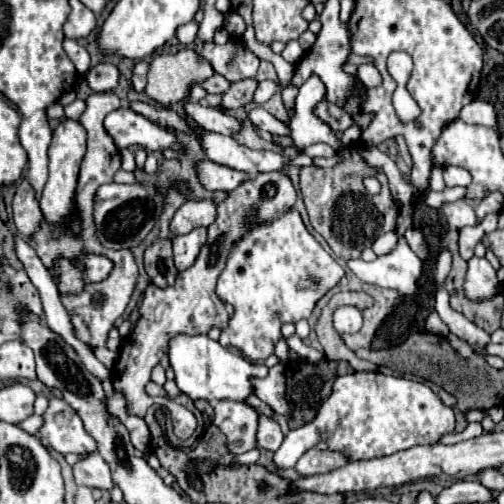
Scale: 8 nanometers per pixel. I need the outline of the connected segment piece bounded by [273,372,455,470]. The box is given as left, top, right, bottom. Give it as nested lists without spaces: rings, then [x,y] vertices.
[[[355,372],[333,382],[333,392],[313,422],[289,430],[279,450],[273,452],[273,464],[279,470],[293,468],[301,454],[321,440],[329,444],[329,450],[345,454],[347,460],[381,458],[417,444],[435,444],[443,434],[451,434],[453,428],[453,410],[423,382],[381,372]]]

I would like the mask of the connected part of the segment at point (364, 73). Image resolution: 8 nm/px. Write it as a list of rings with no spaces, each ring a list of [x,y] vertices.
[[[361,64],[361,66],[357,68],[357,78],[359,78],[367,88],[375,88],[375,86],[379,86],[379,82],[381,82],[379,72],[377,72],[377,68],[375,68],[373,64]]]

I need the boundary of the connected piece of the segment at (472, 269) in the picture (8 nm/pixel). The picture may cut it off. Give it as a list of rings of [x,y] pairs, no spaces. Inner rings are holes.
[[[473,256],[469,260],[469,270],[465,274],[463,290],[465,290],[465,296],[473,302],[489,300],[501,292],[501,282],[497,280],[495,268],[485,258]]]

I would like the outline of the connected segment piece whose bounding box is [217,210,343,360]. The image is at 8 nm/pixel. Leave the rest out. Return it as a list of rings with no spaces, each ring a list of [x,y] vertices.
[[[297,210],[285,212],[277,222],[251,228],[249,234],[231,250],[229,262],[219,276],[217,296],[235,306],[235,314],[229,320],[229,326],[221,332],[223,346],[235,346],[251,360],[267,360],[273,354],[275,342],[281,338],[281,326],[299,320],[307,320],[315,308],[315,304],[341,280],[343,268],[331,254],[323,250],[323,246],[307,232]]]

